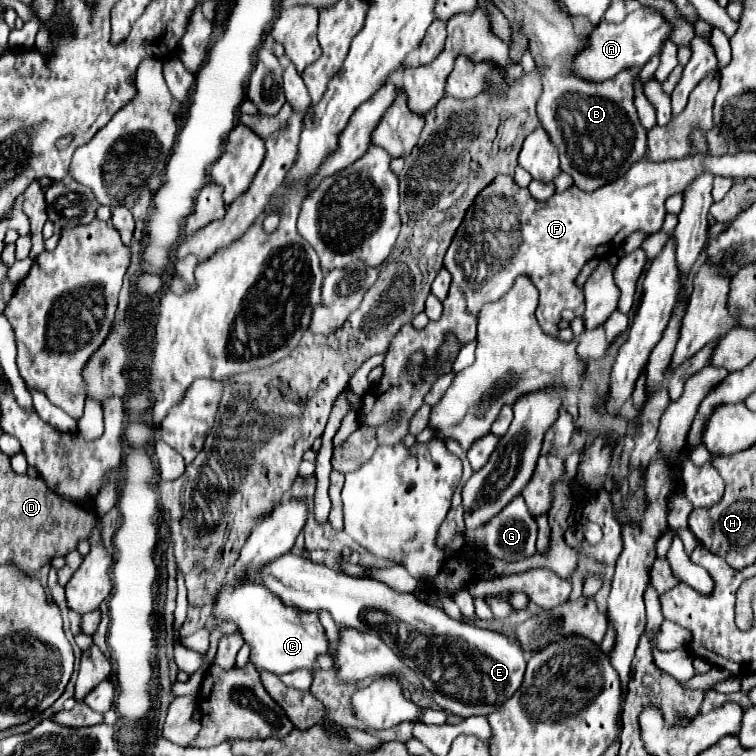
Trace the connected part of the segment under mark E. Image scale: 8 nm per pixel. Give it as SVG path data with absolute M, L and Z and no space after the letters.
M284 554L262 570L262 584L268 586L272 592L280 594L280 598L284 598L284 602L292 606L300 606L302 610L312 610L312 612L326 610L342 626L380 634L380 638L384 638L384 642L388 642L388 646L392 646L392 650L396 650L396 654L400 654L408 662L408 666L424 684L424 688L432 692L434 702L442 710L448 710L452 714L488 716L496 712L520 688L524 680L524 672L526 672L524 650L510 636L452 620L444 610L424 604L414 594L396 592L388 584L374 580L370 576L354 578L344 570L332 570L326 564L314 564L302 556Z

